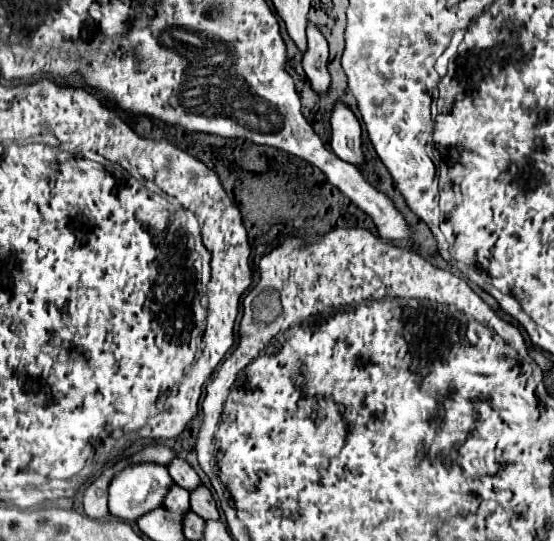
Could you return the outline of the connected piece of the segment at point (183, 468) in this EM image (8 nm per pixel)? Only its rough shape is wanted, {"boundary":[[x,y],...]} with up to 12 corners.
{"boundary":[[179,456],[169,462],[173,482],[193,488],[201,482],[189,462]]}

